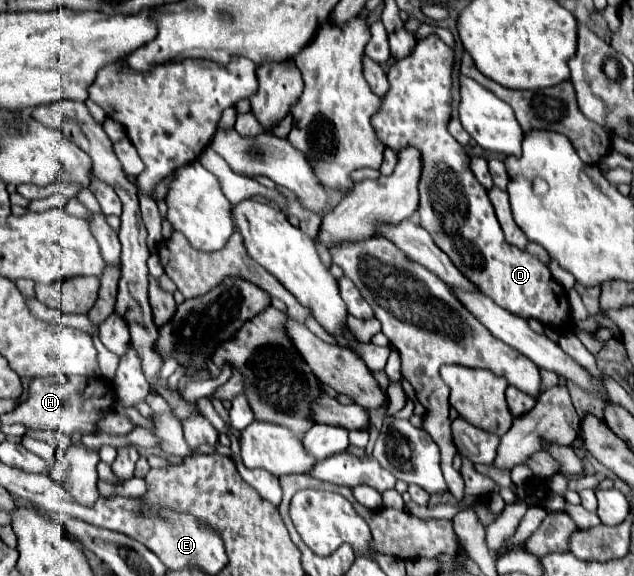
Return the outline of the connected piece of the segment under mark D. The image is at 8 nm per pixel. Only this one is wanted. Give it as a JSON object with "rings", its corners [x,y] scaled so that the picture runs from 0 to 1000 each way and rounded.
{"rings":[[[686,59],[658,69],[651,90],[636,104],[620,104],[610,125],[617,153],[601,170],[595,198],[585,205],[595,240],[623,264],[645,253],[661,260],[667,285],[661,309],[664,392],[680,403],[686,424],[718,451],[721,465],[733,479],[743,479],[743,486],[762,500],[762,510],[797,538],[828,552],[841,549],[860,566],[894,569],[901,538],[894,510],[888,521],[888,497],[844,444],[800,424],[781,382],[768,326],[743,302],[743,274],[705,229],[715,177],[715,111],[715,87]]]}

